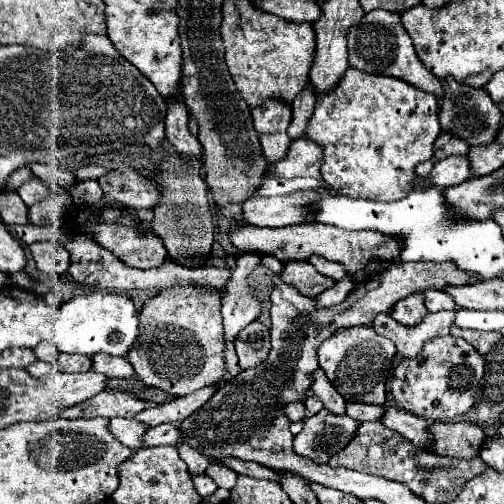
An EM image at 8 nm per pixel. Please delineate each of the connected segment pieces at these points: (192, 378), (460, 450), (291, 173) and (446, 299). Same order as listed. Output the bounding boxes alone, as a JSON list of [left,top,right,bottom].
[[128,288,224,396],[426,422,484,458],[268,138,322,178],[424,290,456,312]]

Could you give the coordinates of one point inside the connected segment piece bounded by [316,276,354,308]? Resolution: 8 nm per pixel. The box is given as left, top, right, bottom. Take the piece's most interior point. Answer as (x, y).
(341, 289)

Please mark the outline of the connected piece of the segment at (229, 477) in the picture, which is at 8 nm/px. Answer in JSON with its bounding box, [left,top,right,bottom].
[206,464,238,490]

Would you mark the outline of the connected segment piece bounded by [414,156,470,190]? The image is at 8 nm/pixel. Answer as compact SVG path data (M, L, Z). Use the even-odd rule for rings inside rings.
M454 156L454 158L444 158L438 160L430 172L430 178L416 178L414 180L414 190L418 190L420 184L428 186L456 186L462 184L464 180L470 178L470 160L468 156Z

